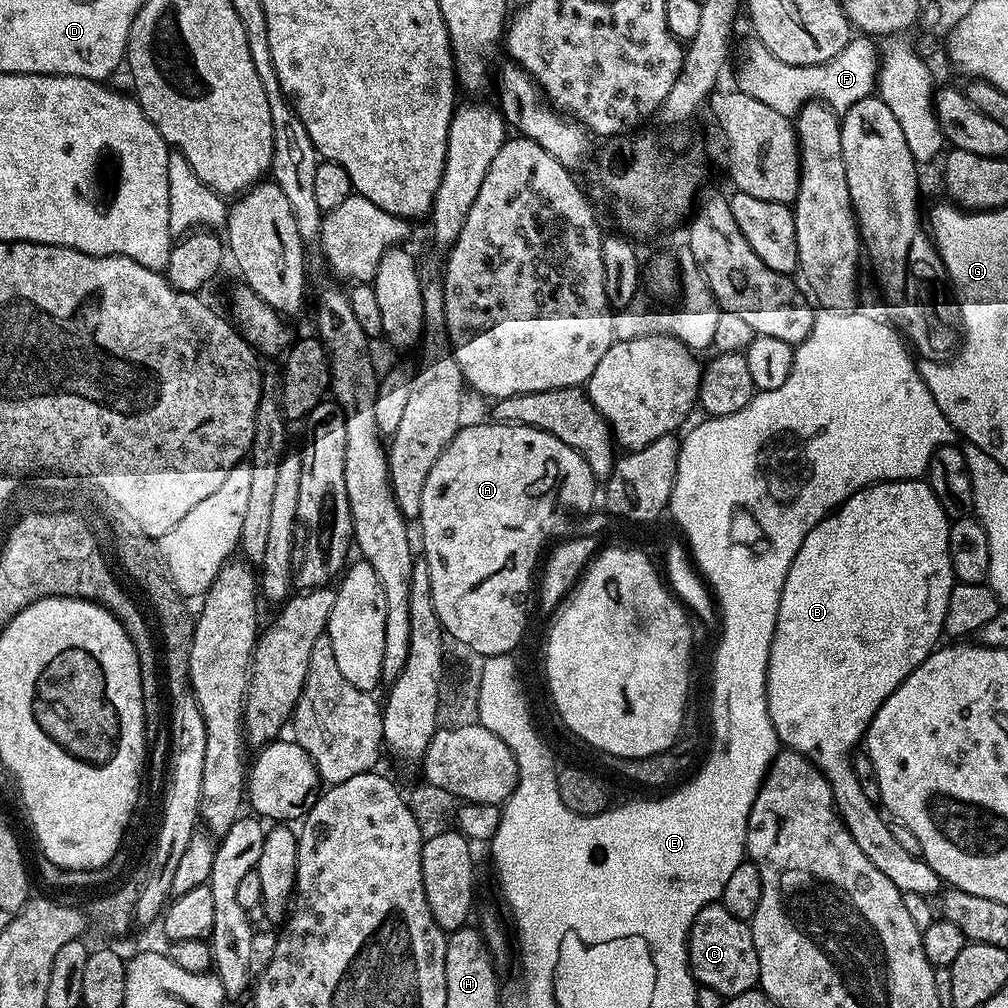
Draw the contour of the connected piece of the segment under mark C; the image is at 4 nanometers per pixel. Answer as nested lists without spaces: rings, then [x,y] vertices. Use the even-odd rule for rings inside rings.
[[[723,902],[698,910],[698,918],[688,931],[688,968],[699,987],[718,990],[722,997],[753,991],[760,979],[760,963],[749,921],[734,918]]]

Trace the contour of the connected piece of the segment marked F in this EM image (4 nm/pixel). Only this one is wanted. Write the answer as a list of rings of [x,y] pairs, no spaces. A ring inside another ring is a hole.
[[[853,38],[842,54],[834,54],[830,62],[814,66],[790,66],[790,62],[774,58],[760,40],[749,40],[736,72],[739,91],[750,94],[750,98],[758,98],[758,102],[778,110],[778,114],[795,118],[804,104],[813,102],[827,104],[833,112],[843,114],[854,102],[862,102],[862,98],[873,95],[878,75],[878,48],[872,45],[875,43],[871,39]]]

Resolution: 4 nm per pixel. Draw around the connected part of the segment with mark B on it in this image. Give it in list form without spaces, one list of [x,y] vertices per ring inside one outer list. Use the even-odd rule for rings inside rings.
[[[923,479],[888,480],[884,484],[871,484],[868,488],[855,492],[846,503],[831,512],[822,522],[818,522],[818,526],[814,526],[814,530],[810,530],[810,534],[806,534],[806,542],[802,542],[798,554],[794,554],[794,562],[790,562],[790,570],[786,574],[786,582],[782,586],[782,598],[776,615],[776,629],[770,646],[768,673],[766,674],[766,702],[770,710],[770,722],[774,722],[774,730],[778,734],[781,745],[785,749],[805,756],[826,777],[836,803],[836,813],[839,814],[840,821],[846,826],[846,830],[850,830],[850,838],[854,838],[854,842],[858,842],[862,854],[866,854],[866,858],[870,858],[870,862],[874,862],[874,866],[878,866],[878,870],[882,870],[882,874],[886,874],[886,878],[890,878],[890,882],[894,882],[894,886],[899,892],[920,895],[925,898],[932,898],[932,895],[935,897],[941,891],[940,876],[934,874],[932,867],[923,858],[912,856],[898,842],[898,838],[894,838],[892,824],[886,819],[885,813],[877,807],[874,801],[866,798],[866,794],[858,782],[858,774],[854,774],[852,769],[850,757],[857,747],[855,744],[859,740],[861,743],[865,739],[870,722],[874,718],[874,714],[878,714],[882,702],[886,702],[886,698],[890,698],[890,694],[894,694],[894,690],[898,690],[900,683],[941,643],[940,636],[942,637],[944,632],[946,606],[950,606],[950,594],[954,583],[950,550],[948,549],[949,527],[950,517],[944,513],[944,507],[938,502],[932,487]]]

